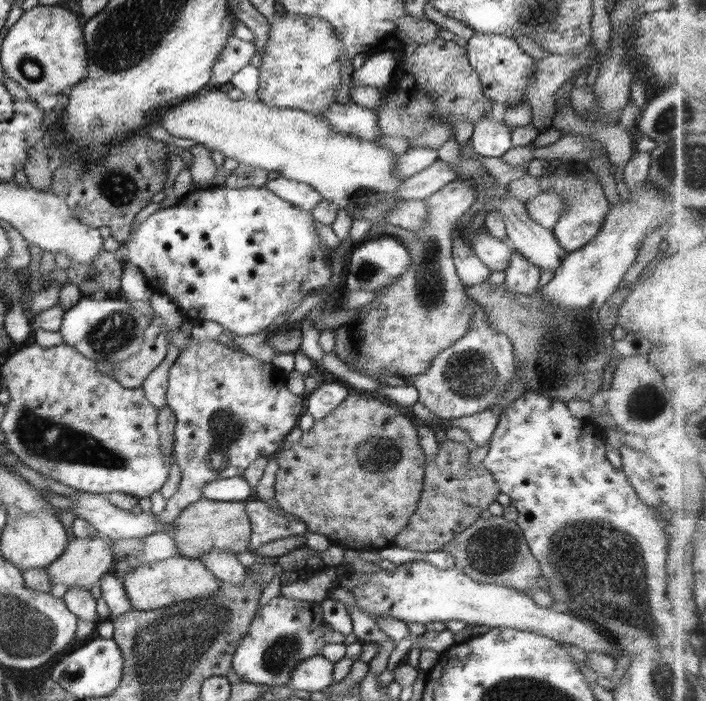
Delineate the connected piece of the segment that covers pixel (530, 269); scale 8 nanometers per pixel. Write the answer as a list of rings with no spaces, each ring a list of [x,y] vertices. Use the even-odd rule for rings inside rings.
[[[513,251],[510,263],[501,276],[505,277],[504,285],[508,295],[514,293],[531,295],[539,289],[539,278],[542,274],[540,267],[531,264],[524,256],[521,256],[518,251]]]

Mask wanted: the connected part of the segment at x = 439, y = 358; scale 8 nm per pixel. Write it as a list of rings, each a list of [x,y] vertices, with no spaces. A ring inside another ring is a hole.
[[[474,304],[472,326],[456,344],[436,354],[428,372],[405,379],[408,386],[416,388],[419,394],[418,403],[430,408],[440,418],[460,418],[472,416],[484,409],[491,409],[498,396],[504,392],[506,382],[512,380],[516,372],[516,359],[513,344],[508,336],[496,332],[486,322],[486,312],[480,304]]]

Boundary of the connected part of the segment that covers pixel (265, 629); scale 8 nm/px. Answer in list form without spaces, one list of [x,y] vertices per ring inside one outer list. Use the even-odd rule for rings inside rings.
[[[280,595],[258,608],[246,636],[240,640],[232,655],[234,672],[252,684],[288,685],[292,670],[300,661],[322,655],[324,646],[324,618],[317,602],[303,602]]]

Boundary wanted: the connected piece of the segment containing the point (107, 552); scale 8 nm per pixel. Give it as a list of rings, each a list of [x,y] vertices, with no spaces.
[[[99,534],[70,540],[58,560],[45,568],[51,584],[62,584],[68,590],[80,586],[92,589],[96,582],[115,566],[112,540]]]

